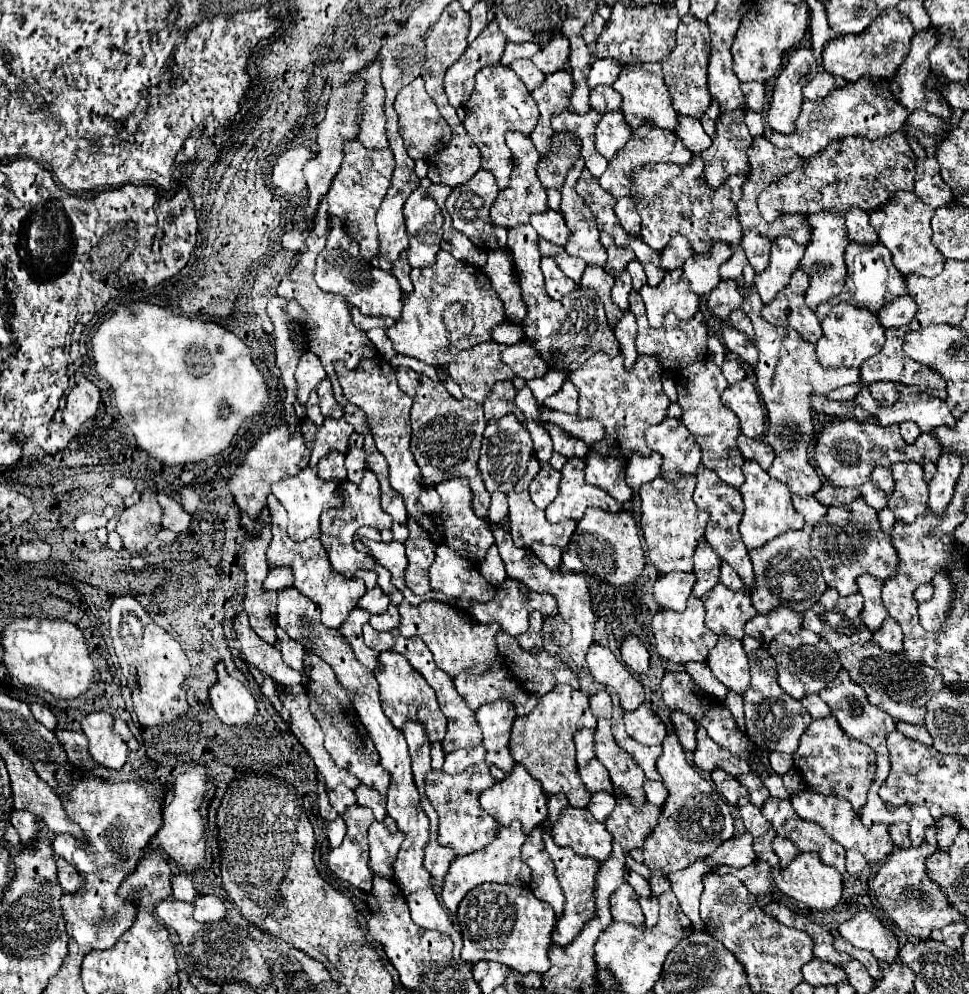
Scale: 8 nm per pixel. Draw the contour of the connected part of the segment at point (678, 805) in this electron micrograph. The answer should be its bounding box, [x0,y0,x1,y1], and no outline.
[643,733,733,873]

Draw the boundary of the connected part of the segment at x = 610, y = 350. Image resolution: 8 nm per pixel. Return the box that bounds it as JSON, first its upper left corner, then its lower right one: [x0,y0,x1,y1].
[509,225,619,373]

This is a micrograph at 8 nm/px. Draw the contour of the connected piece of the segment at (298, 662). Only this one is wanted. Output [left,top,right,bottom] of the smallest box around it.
[275,627,309,685]

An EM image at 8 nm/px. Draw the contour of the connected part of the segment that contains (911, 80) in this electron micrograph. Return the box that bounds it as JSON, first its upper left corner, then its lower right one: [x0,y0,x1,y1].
[889,27,953,119]

